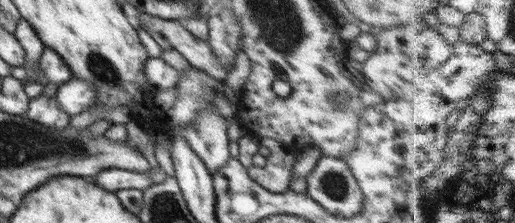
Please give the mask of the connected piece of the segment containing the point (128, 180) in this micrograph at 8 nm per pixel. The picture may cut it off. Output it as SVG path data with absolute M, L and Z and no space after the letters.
M111 168L101 170L93 177L93 181L107 191L119 191L119 189L141 189L143 191L153 185L149 177L149 170L137 173L136 171Z

